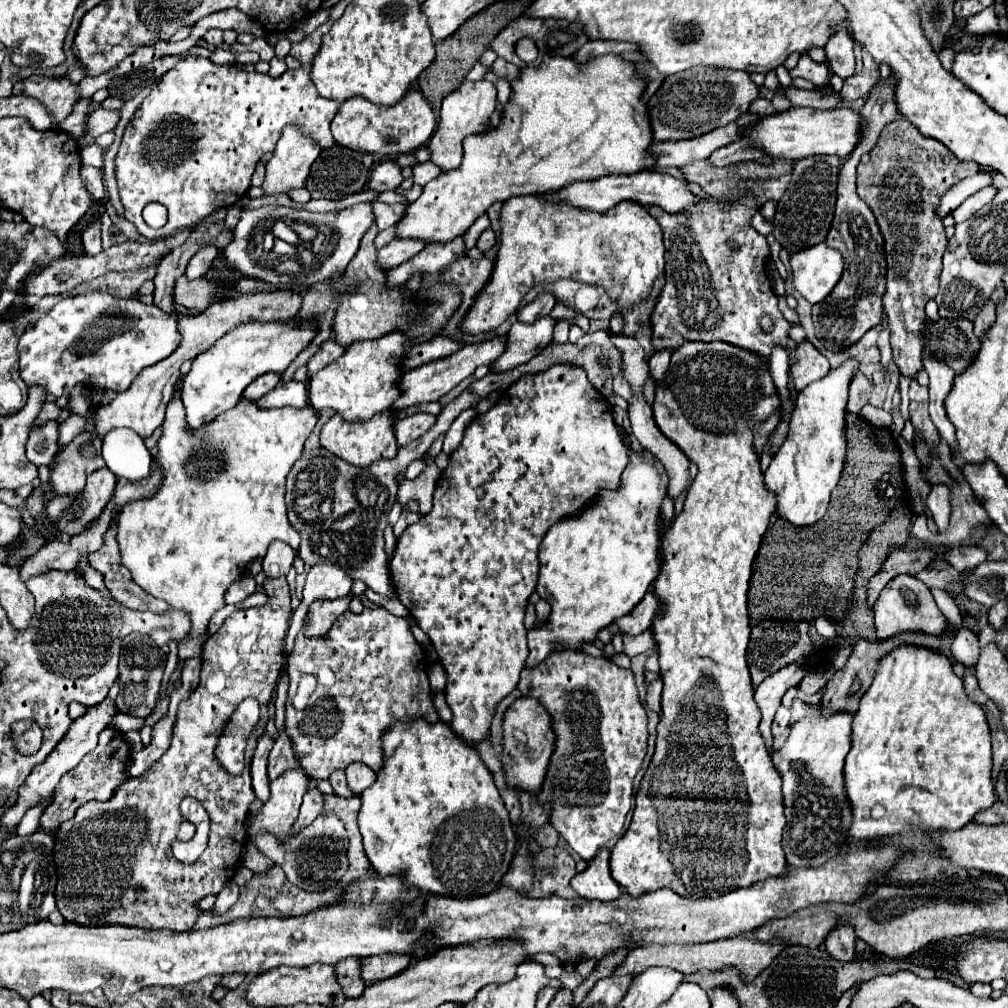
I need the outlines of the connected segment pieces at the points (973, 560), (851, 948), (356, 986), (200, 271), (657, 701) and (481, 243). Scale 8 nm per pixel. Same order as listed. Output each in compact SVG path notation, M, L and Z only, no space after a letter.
M965 546L965 548L949 548L945 552L945 562L951 564L955 570L965 570L965 568L975 568L985 560L985 552L979 546Z
M841 924L841 928L833 928L833 932L829 932L829 936L825 938L825 946L827 952L841 960L841 962L849 962L855 958L855 932L851 924Z
M345 958L335 964L337 982L341 984L345 996L357 998L365 990L365 982L359 974L359 958Z
M213 246L199 250L199 252L189 260L189 266L187 266L185 276L187 276L187 278L201 278L201 276L205 276L207 270L209 270L209 266L211 266L211 262L215 260L217 254L219 254L219 250L213 248Z
M661 680L651 682L651 684L647 686L647 706L649 706L655 714L661 712L661 690L663 690Z
M487 228L487 230L481 232L481 236L479 236L479 240L477 240L477 248L479 248L481 252L487 252L487 250L491 250L493 246L495 246L495 232L493 232L491 228Z

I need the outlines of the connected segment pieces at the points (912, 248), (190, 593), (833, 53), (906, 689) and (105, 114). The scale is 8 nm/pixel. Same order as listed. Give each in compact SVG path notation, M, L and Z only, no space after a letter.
M895 120L887 124L871 150L871 160L857 166L857 194L873 210L877 224L885 240L885 258L887 258L887 292L883 294L883 308L887 314L893 362L899 366L903 376L915 376L923 368L921 352L921 320L925 320L925 304L937 296L939 274L941 274L941 256L947 248L947 234L943 220L937 214L937 206L943 194L955 186L959 180L979 172L975 162L959 162L953 152L933 138L925 138L919 130L907 120Z
M171 400L163 422L163 436L157 444L155 458L159 460L165 480L157 494L147 500L127 504L117 518L117 544L123 566L131 572L133 580L151 596L163 598L171 608L183 610L191 618L187 638L199 638L209 618L225 606L223 594L245 572L247 564L263 558L273 540L299 548L299 534L289 524L285 506L285 480L293 464L303 454L303 444L317 422L315 410L305 408L271 408L259 410L251 400L241 402L221 414L217 422L189 430L181 400Z
M839 28L837 32L833 32L833 36L829 36L829 44L825 44L825 54L831 64L831 70L843 80L855 74L853 46L855 42L849 38L845 28Z
M901 644L897 648L893 648L891 652L887 652L887 656L883 656L877 664L877 676L873 678L873 684L869 686L867 694L861 698L861 706L855 714L853 720L853 738L851 738L851 752L847 754L845 760L845 788L847 788L847 796L851 800L851 808L853 808L853 824L849 828L849 842L851 840L875 840L875 838L885 838L891 834L901 832L907 824L915 826L915 828L943 828L943 830L957 830L961 826L965 826L967 822L973 820L973 816L983 810L989 808L995 800L997 800L997 792L995 792L995 782L991 778L991 770L993 770L993 754L991 754L991 730L987 724L987 716L985 710L971 702L963 680L955 676L953 672L953 662L941 654L941 652L933 652L931 648L925 646L909 646L909 644Z
M97 108L87 116L87 136L89 138L97 138L103 132L113 130L115 124L117 124L117 112L109 112L109 110Z

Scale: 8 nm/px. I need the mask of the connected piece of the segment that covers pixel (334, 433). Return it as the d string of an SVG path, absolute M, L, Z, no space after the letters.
M385 412L381 416L373 416L373 420L367 422L345 422L339 414L329 418L321 428L321 446L341 460L353 464L353 466L369 466L381 458L393 458L397 454L397 442L393 434L391 414Z

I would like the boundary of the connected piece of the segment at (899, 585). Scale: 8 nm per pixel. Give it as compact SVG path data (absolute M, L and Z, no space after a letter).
M899 574L895 576L879 594L875 606L875 630L877 638L891 638L897 632L927 632L927 634L941 634L945 630L947 618L943 612L937 608L931 590L921 582L919 578L911 574Z

